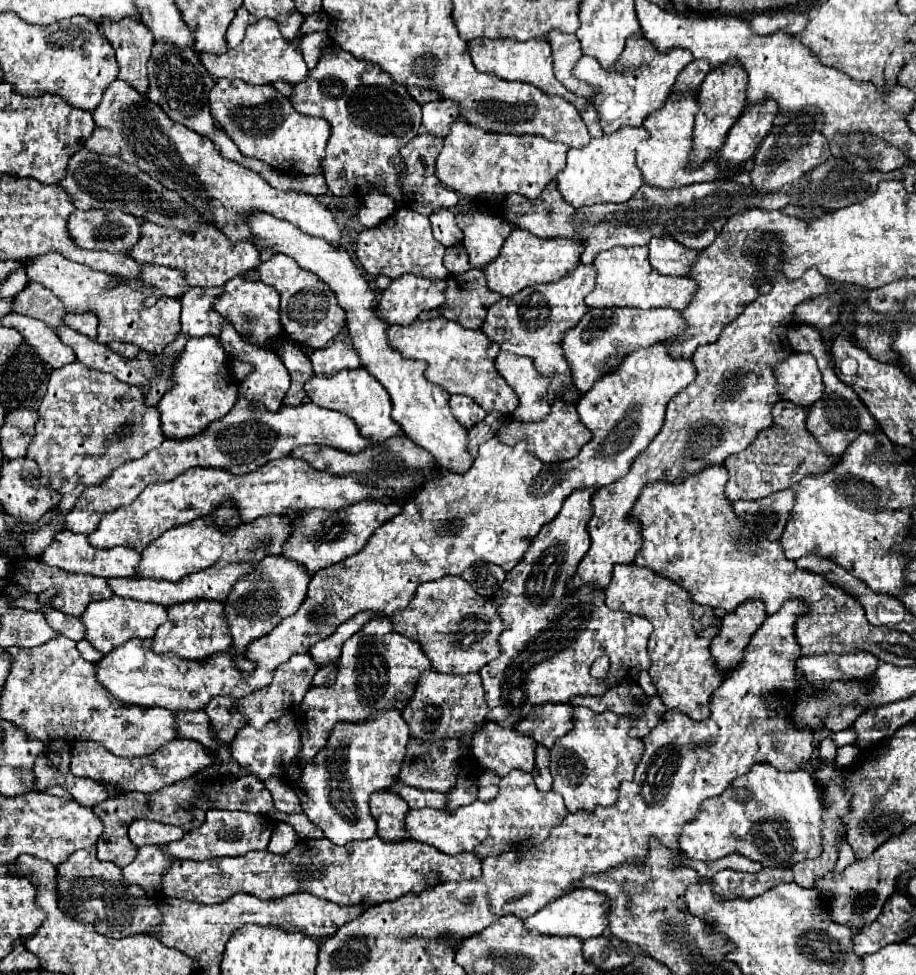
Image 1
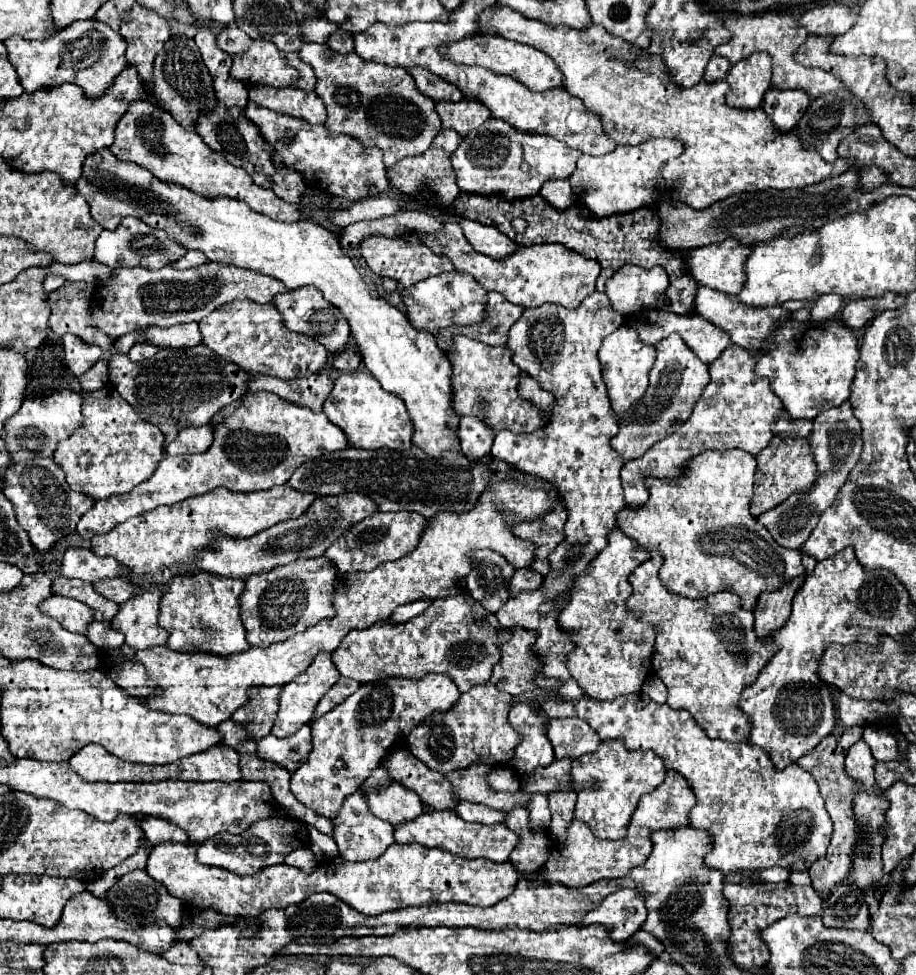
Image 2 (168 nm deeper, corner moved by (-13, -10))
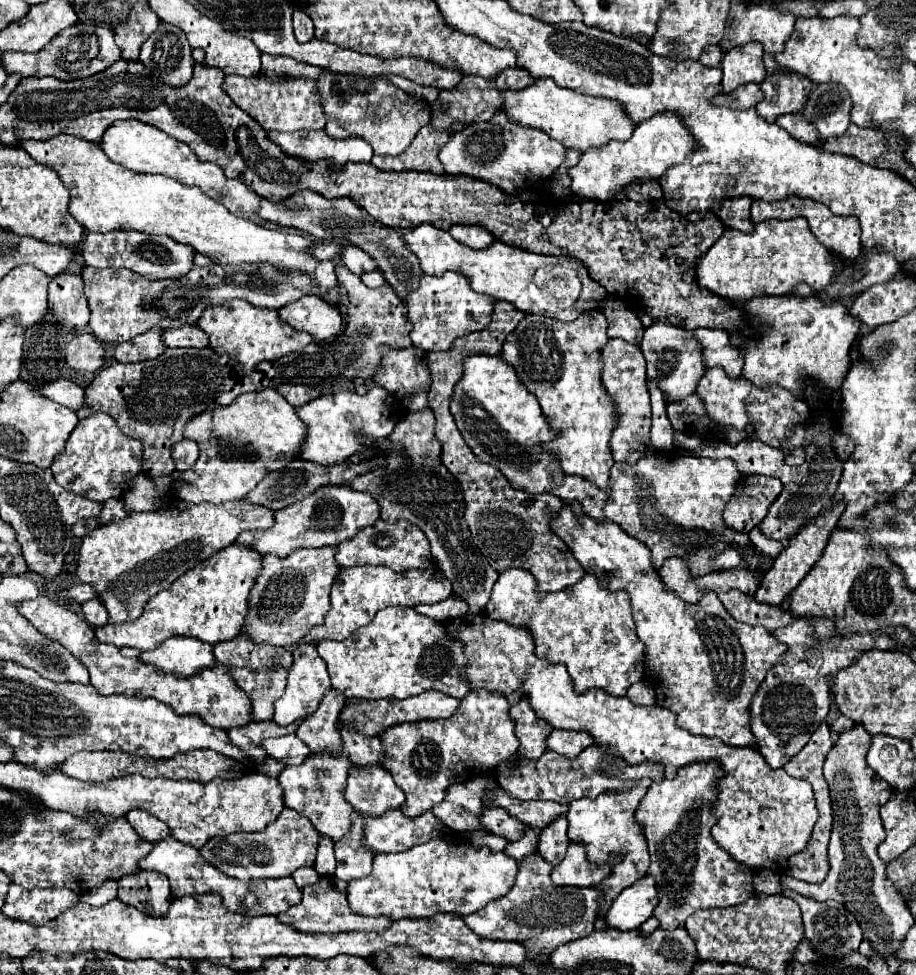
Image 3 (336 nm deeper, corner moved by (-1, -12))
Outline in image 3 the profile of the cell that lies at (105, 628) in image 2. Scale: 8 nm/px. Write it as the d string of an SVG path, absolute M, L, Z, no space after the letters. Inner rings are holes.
M233 543L177 577L169 589L151 597L135 623L95 627L95 637L101 643L111 643L115 647L129 645L141 651L151 651L169 637L195 637L209 645L235 639L247 615L247 597L259 569L261 557L253 549L249 551L249 547Z

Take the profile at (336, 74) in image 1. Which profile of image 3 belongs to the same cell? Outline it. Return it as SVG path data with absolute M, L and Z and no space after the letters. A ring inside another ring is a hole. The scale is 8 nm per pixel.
M323 69L321 77L317 79L317 93L327 115L325 133L333 139L361 137L373 147L375 155L401 155L413 143L417 131L429 123L431 115L429 103L407 95L387 77L371 77L369 89L359 91L355 89L355 75Z

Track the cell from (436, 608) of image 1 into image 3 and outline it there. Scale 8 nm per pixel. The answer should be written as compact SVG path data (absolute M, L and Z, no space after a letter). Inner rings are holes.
M387 607L387 609L379 611L369 625L361 627L351 637L343 639L343 641L329 641L329 639L321 641L317 645L317 651L319 651L319 657L327 665L333 687L339 689L345 697L405 699L405 697L435 689L445 695L461 699L471 691L467 679L463 679L463 675L461 675L463 669L467 667L467 657L463 653L463 643L457 639L451 639L445 631L447 631L447 627L441 621L437 621L433 617L425 617L411 607Z

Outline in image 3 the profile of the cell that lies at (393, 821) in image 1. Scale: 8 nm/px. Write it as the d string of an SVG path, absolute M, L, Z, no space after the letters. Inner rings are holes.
M351 767L345 799L355 811L379 817L389 809L401 809L405 795L383 767Z

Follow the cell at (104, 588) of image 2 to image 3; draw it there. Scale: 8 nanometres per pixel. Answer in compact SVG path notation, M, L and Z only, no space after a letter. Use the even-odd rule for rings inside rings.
M79 583L79 585L73 585L73 587L65 589L65 591L61 591L61 595L65 599L73 599L77 603L85 603L89 599L95 599L97 597L97 591L89 583Z

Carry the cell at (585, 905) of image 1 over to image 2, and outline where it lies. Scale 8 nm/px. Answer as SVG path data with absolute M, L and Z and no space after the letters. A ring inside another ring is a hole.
M621 889L609 895L597 909L583 917L581 925L605 925L615 941L627 941L647 919L645 895L639 889ZM633 911L633 915L625 915Z

